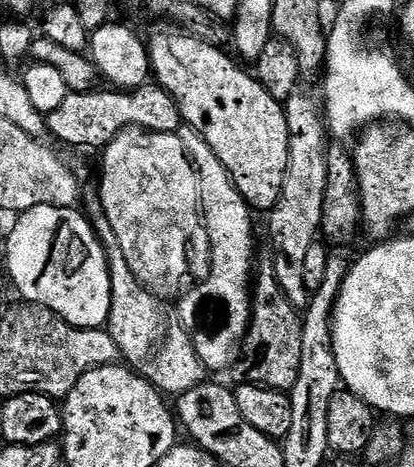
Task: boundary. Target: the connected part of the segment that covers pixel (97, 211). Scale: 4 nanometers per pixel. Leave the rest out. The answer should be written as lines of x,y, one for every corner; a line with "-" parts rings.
91,191
88,197
86,194
85,205
86,201
87,209
85,208
85,213
107,256
109,279
111,280
111,310
109,311
109,319
105,328
111,334
113,343
117,343
122,358
130,368
136,370
147,381
150,381
164,395
170,395
170,393
178,395
189,391
193,387
204,384
205,377
203,377
203,373
205,374
205,366
193,347
191,337
187,333
187,328
179,320
178,312
171,310
170,313
167,310
168,302
164,298
150,293
137,279
137,275
133,275
133,267
129,267
129,259
125,259
125,251
121,251
119,248
119,240
109,223
109,219
105,215
102,203
99,202
98,192

